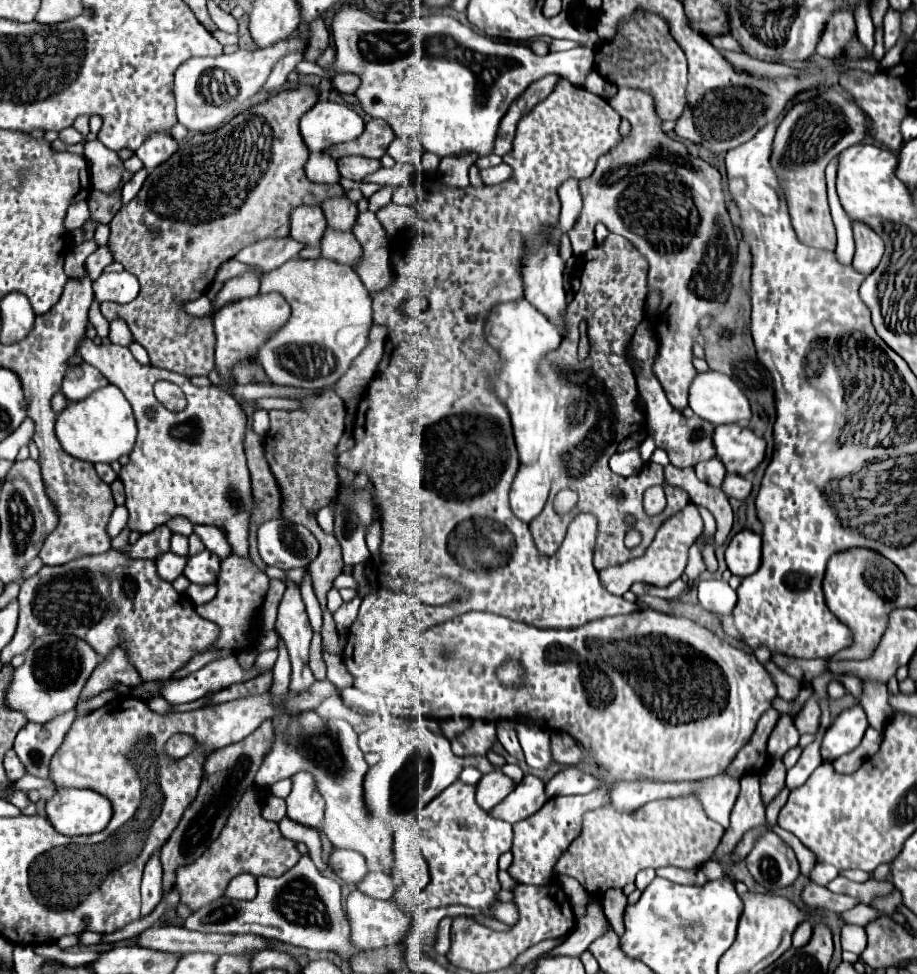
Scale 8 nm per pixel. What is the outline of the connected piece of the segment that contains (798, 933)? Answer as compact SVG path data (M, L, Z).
M801 922L793 934L793 948L801 948L809 938L811 938L813 926L809 922Z

